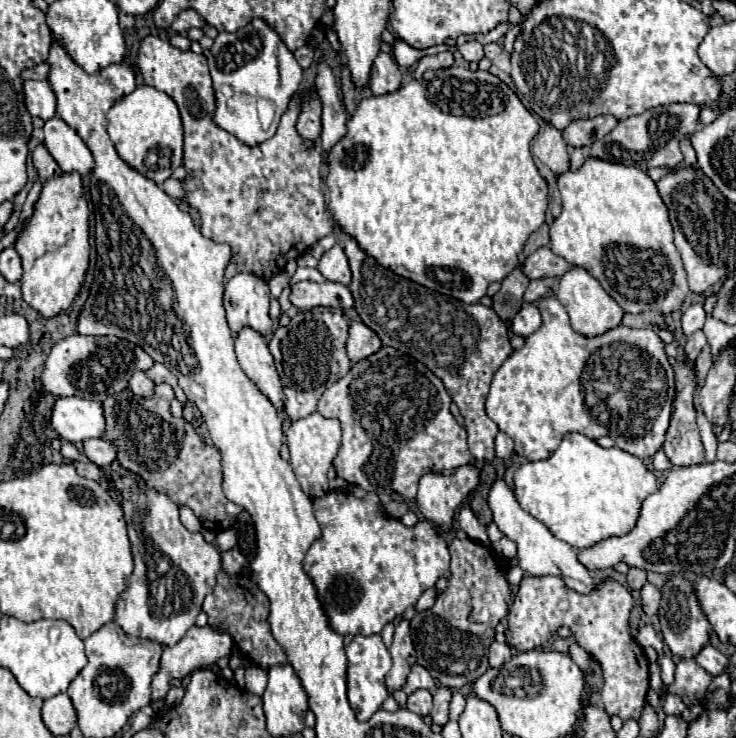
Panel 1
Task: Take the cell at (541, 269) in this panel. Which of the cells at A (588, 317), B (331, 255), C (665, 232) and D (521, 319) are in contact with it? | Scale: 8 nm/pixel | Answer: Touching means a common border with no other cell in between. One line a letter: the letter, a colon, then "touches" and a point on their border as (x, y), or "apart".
A: touches (564, 272)
B: apart
C: touches (560, 256)
D: apart

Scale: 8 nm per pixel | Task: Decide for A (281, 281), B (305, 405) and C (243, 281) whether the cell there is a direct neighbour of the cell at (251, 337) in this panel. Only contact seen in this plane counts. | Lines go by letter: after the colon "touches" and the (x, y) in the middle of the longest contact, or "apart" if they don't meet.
A: apart
B: touches (277, 374)
C: touches (253, 330)

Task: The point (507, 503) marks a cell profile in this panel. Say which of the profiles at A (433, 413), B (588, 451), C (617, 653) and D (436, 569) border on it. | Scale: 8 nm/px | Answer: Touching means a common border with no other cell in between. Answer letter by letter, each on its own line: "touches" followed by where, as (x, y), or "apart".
A: apart
B: touches (542, 523)
C: touches (563, 582)
D: apart

